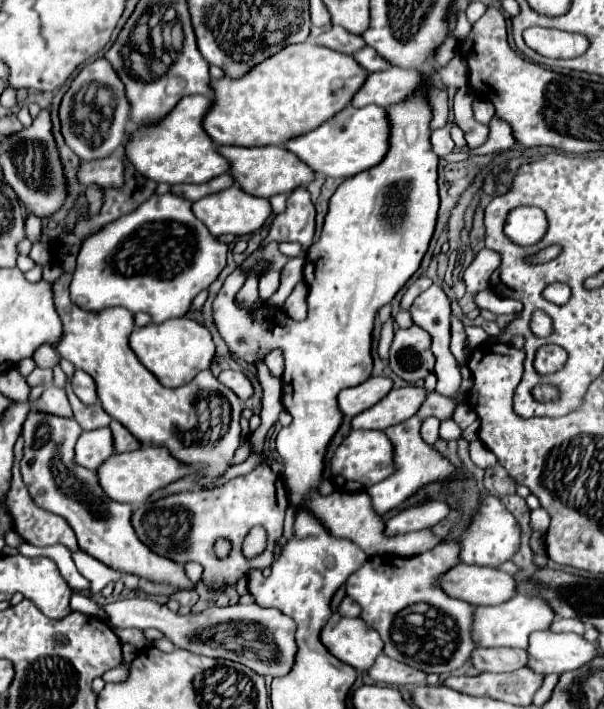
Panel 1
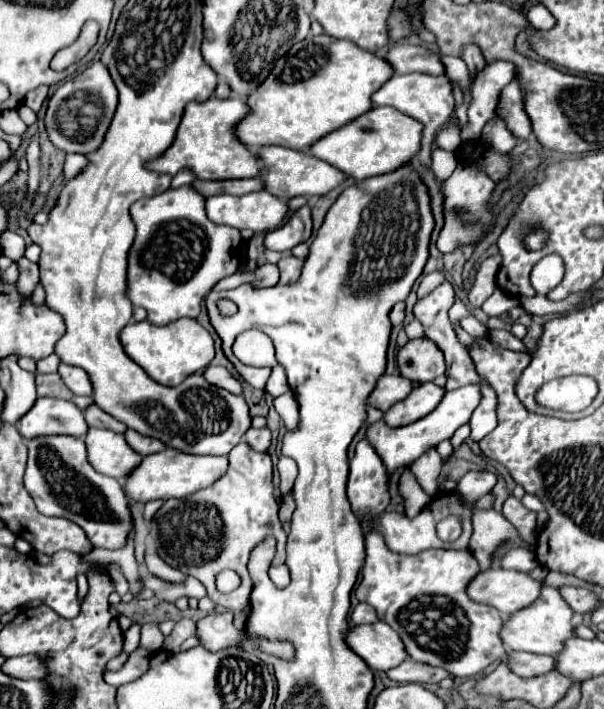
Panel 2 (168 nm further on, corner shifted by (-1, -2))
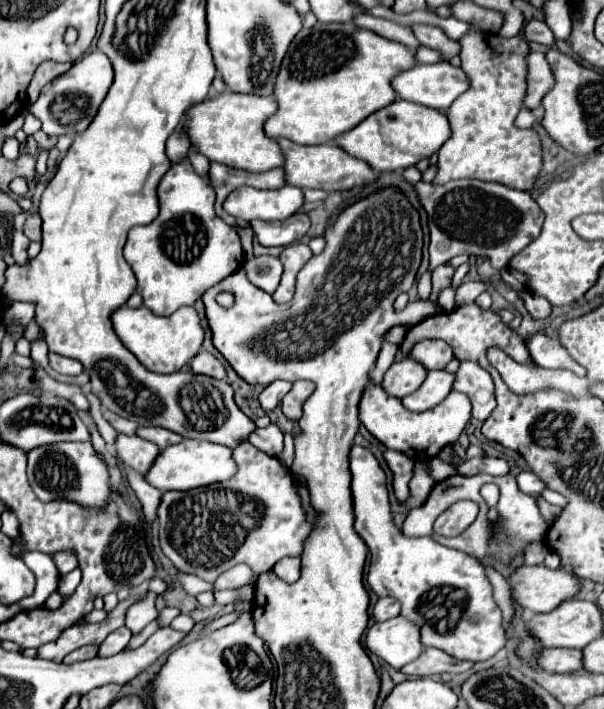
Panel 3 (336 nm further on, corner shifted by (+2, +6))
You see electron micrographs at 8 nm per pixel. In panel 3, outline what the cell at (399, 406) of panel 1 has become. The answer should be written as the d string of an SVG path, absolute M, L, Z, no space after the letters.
M428 371L428 377L422 383L422 387L416 393L404 397L402 405L408 411L428 411L434 405L438 405L452 391L452 381L454 381L452 373Z

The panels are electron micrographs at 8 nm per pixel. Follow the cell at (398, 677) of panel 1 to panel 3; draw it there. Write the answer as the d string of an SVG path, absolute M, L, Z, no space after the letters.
M424 649L420 653L420 657L408 665L404 665L400 671L406 675L414 675L414 677L430 677L430 675L440 675L440 673L464 673L472 667L470 661L458 661L454 657L450 657L448 653L440 651L440 649Z

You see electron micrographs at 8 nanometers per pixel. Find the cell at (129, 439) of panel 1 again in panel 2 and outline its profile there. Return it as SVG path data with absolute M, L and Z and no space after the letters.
M129 429L125 433L125 439L137 453L143 453L143 455L153 455L153 453L159 453L159 451L163 451L167 447L163 441L159 441L155 437L145 437L145 435L141 435L141 433L133 431L133 429Z

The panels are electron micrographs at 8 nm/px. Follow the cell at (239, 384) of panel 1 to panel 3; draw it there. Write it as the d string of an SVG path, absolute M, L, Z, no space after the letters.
M200 351L194 359L192 359L192 371L194 373L200 373L200 375L208 375L208 377L214 377L214 379L226 379L226 369L222 365L220 359L216 359L214 355L206 353L206 351Z

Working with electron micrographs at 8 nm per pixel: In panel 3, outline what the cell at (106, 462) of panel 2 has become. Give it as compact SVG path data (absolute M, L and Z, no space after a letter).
M118 433L114 441L114 451L124 467L132 467L138 473L146 473L158 455L158 447L136 435Z

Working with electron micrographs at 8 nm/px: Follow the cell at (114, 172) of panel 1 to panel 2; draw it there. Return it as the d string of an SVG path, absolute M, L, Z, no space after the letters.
M69 153L69 155L65 157L65 179L75 177L79 171L83 171L85 165L87 165L87 159L85 159L83 155Z

